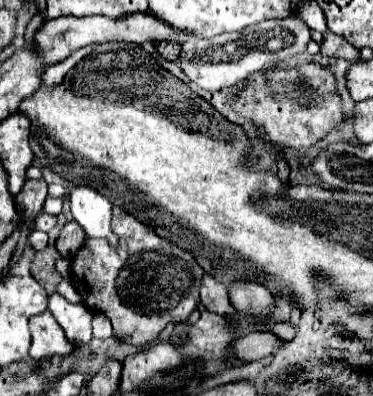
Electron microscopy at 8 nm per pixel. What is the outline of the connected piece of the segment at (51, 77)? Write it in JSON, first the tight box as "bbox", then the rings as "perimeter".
{"bbox":[41,46,91,86],"perimeter":[[[87,46],[87,48],[81,48],[81,50],[77,50],[75,54],[71,54],[67,60],[63,60],[63,62],[59,62],[59,64],[53,64],[51,68],[47,68],[45,76],[41,76],[41,82],[47,84],[47,86],[57,86],[57,84],[63,80],[65,72],[67,72],[71,66],[75,66],[75,64],[77,64],[85,54],[89,54],[89,52],[91,52],[91,48]]]}

